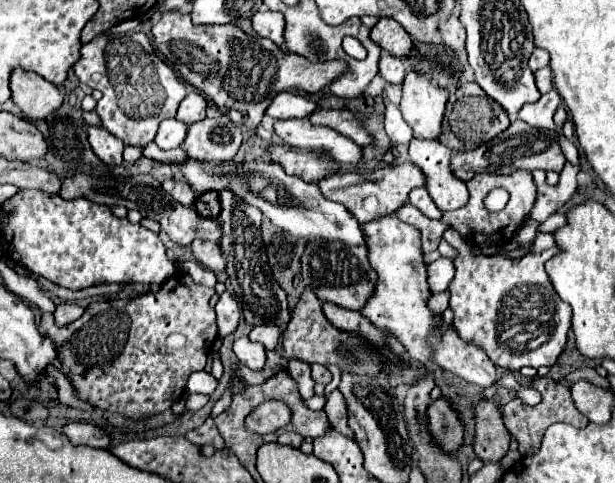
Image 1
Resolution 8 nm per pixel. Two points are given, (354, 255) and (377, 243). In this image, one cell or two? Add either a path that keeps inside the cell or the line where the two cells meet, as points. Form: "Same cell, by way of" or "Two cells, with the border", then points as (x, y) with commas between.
Two cells, with the border (360, 311), (360, 309), (365, 307), (369, 298), (373, 297), (378, 282), (377, 271), (369, 262), (367, 245)

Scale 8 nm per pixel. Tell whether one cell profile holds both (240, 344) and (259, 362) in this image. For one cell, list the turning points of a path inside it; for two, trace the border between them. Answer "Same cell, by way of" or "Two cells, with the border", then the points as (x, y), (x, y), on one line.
Same cell, by way of (260, 360)

